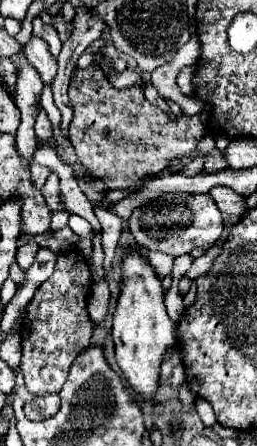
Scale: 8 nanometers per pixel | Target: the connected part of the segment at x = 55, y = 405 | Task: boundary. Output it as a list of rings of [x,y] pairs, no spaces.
[[[58,394],[40,396],[40,398],[34,398],[32,402],[24,404],[24,414],[26,414],[28,420],[46,420],[52,414],[56,414],[58,408],[60,408]]]

